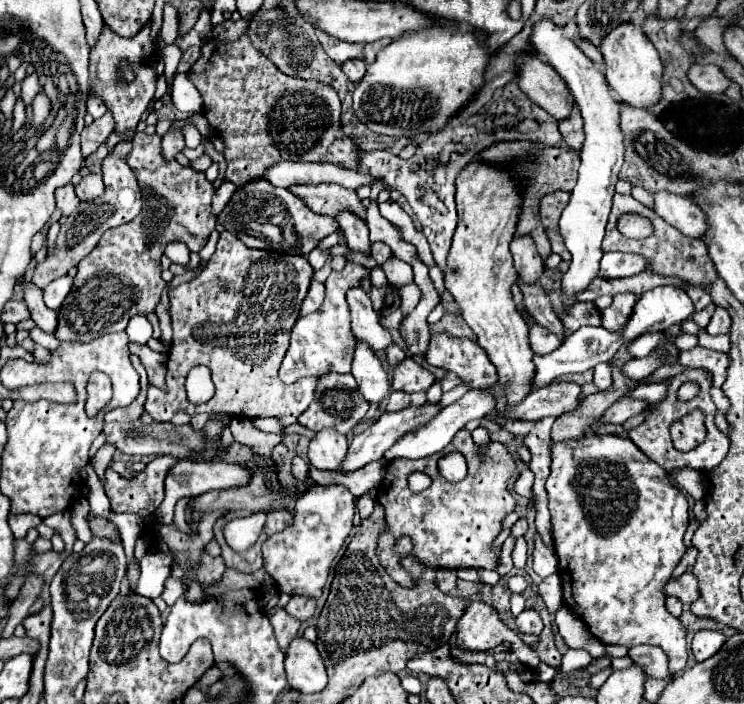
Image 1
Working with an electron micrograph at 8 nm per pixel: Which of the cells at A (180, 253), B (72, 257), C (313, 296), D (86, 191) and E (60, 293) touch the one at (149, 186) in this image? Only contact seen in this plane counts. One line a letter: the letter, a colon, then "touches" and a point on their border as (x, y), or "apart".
A: touches (177, 241)
B: touches (133, 218)
C: apart
D: apart
E: touches (68, 294)

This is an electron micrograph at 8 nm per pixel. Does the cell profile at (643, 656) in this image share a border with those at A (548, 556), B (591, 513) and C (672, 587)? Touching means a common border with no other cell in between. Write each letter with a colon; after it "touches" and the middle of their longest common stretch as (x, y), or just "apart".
A: apart
B: touches (660, 648)
C: apart

